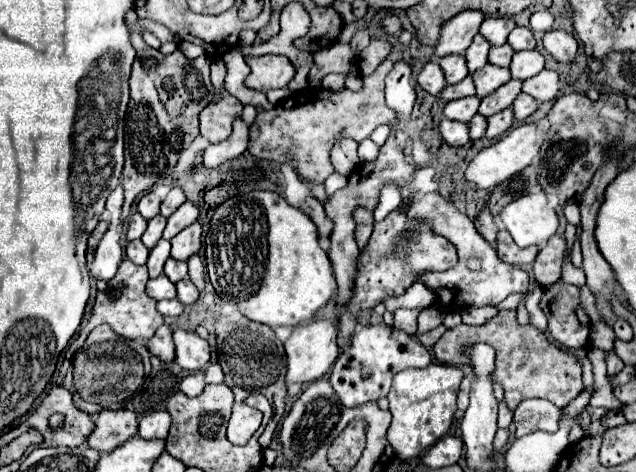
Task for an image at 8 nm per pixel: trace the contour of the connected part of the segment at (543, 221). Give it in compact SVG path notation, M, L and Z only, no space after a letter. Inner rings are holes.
M544 192L528 194L514 200L514 204L508 204L508 208L500 212L500 218L506 230L512 234L514 242L522 248L526 246L544 248L544 244L558 230L556 210L548 204Z

